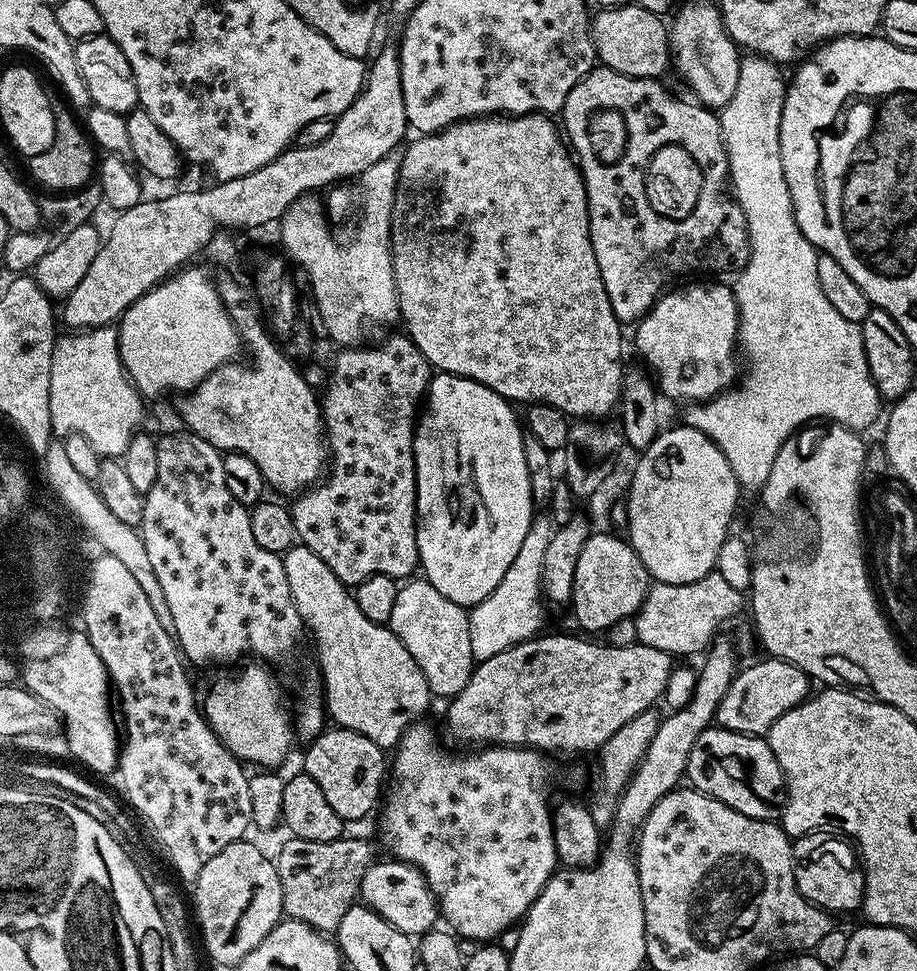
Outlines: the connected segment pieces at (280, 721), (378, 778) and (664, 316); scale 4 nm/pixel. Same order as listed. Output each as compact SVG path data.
M248 662L243 665L237 676L220 676L202 696L204 718L214 730L217 738L230 750L230 754L245 765L261 764L264 768L276 768L288 756L294 741L294 712L284 701L284 692L276 681L271 667L260 662Z
M332 726L321 732L307 748L302 770L310 778L314 778L314 782L318 782L322 794L329 800L338 818L345 822L360 820L371 814L376 803L376 807L381 803L380 787L384 784L384 776L386 780L386 752L374 742L370 742L366 734Z
M692 284L689 288L679 288L665 291L635 325L636 348L650 369L661 397L707 402L737 383L740 311L736 294L724 284Z

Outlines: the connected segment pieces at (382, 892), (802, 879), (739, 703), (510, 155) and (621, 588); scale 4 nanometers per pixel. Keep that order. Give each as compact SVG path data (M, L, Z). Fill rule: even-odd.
M384 858L372 864L366 874L362 874L359 899L364 907L373 908L379 916L386 918L386 922L390 922L390 926L394 926L394 930L402 930L402 934L407 936L420 938L437 927L436 895L413 864L403 864L395 858Z
M807 832L792 840L792 865L794 882L802 894L829 914L852 912L864 902L864 869L858 859L858 852L847 839L827 832Z
M763 658L749 668L741 667L732 679L730 690L716 711L717 725L731 732L741 732L747 736L764 736L782 714L794 710L809 699L810 677L798 666L785 660Z
M531 112L529 116L478 116L471 120L459 120L449 128L443 128L440 132L421 135L412 145L407 145L408 150L403 154L400 161L400 181L396 184L396 197L392 203L392 265L394 266L394 282L396 293L400 303L400 320L405 324L406 335L418 346L421 354L428 359L436 372L449 372L451 376L465 376L490 390L494 390L505 400L515 402L517 405L531 406L533 404L549 404L558 410L562 410L569 418L608 418L617 411L620 402L620 387L624 385L624 336L622 325L610 306L610 298L606 294L606 286L600 277L598 262L594 258L594 246L590 242L590 222L588 221L588 199L584 189L584 179L580 177L580 169L561 129L551 124L547 115Z
M593 531L578 556L570 609L576 615L577 622L585 628L585 633L604 632L622 623L627 616L635 617L647 598L649 587L646 566L627 539L620 537L619 540L608 532Z

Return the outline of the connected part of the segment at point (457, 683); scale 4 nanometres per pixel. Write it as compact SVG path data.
M414 578L399 587L388 627L410 651L435 697L456 696L466 686L475 668L468 613L463 605L450 601L426 579Z

